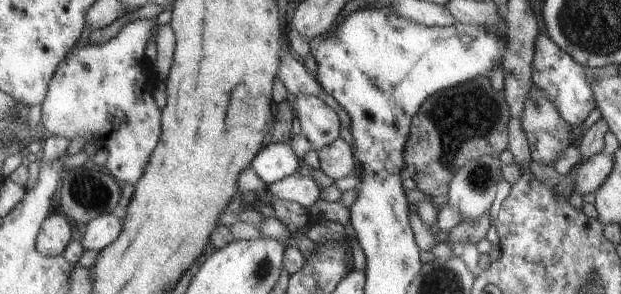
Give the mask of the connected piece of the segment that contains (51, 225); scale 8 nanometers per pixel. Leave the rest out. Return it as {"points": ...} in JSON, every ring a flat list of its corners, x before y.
{"points":[[51,212,49,218,42,224,37,238,37,249,43,256,58,257,72,241,71,234,73,230,67,218]]}

